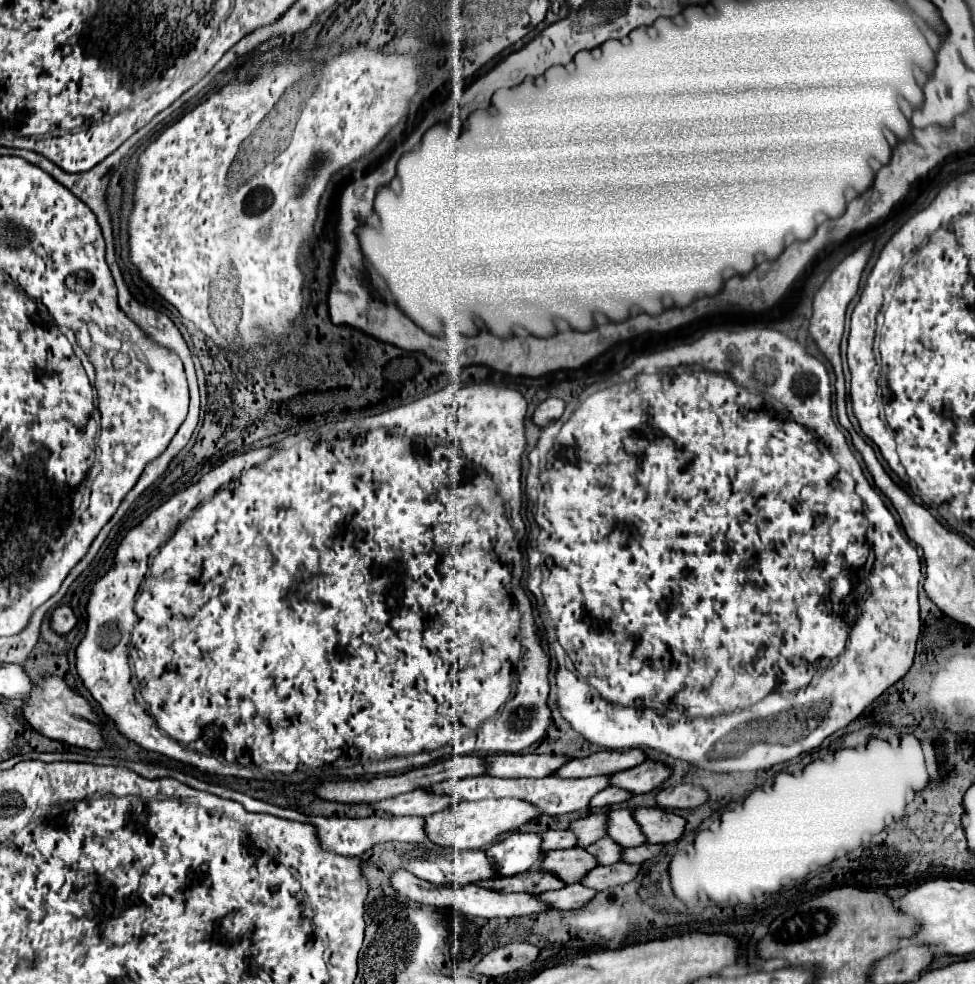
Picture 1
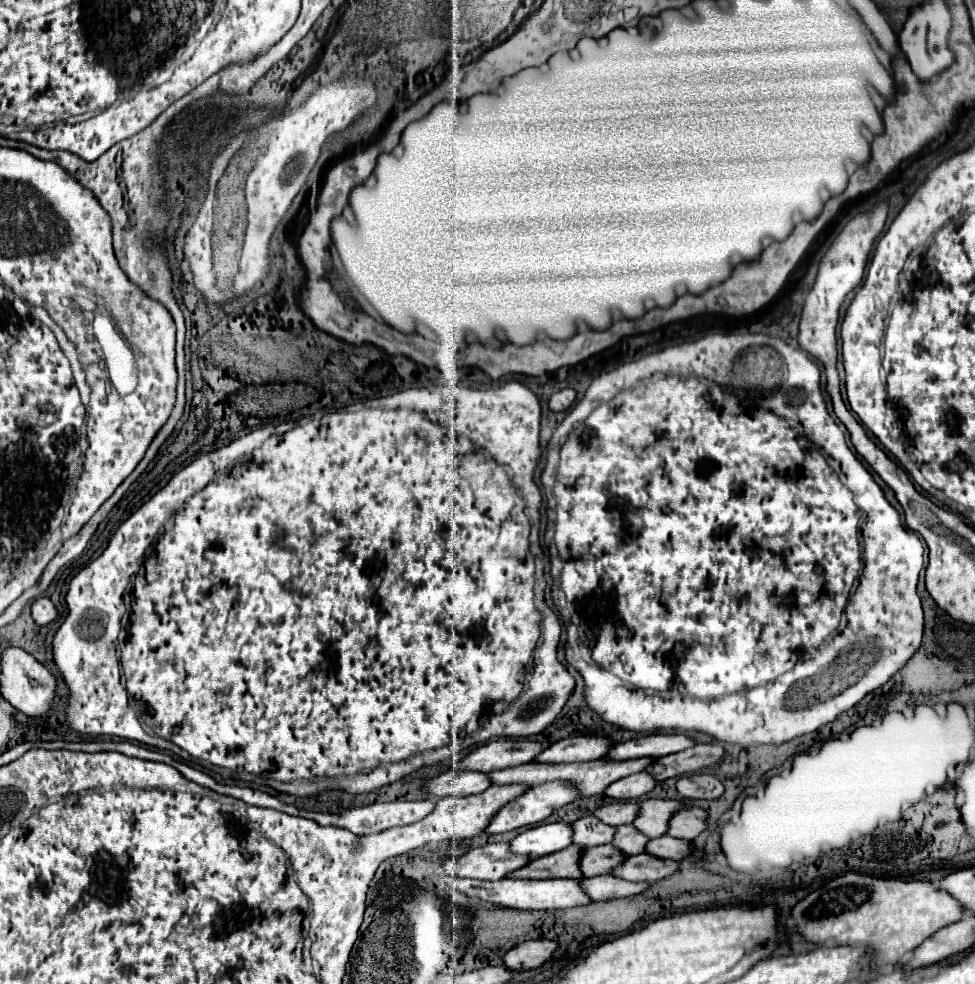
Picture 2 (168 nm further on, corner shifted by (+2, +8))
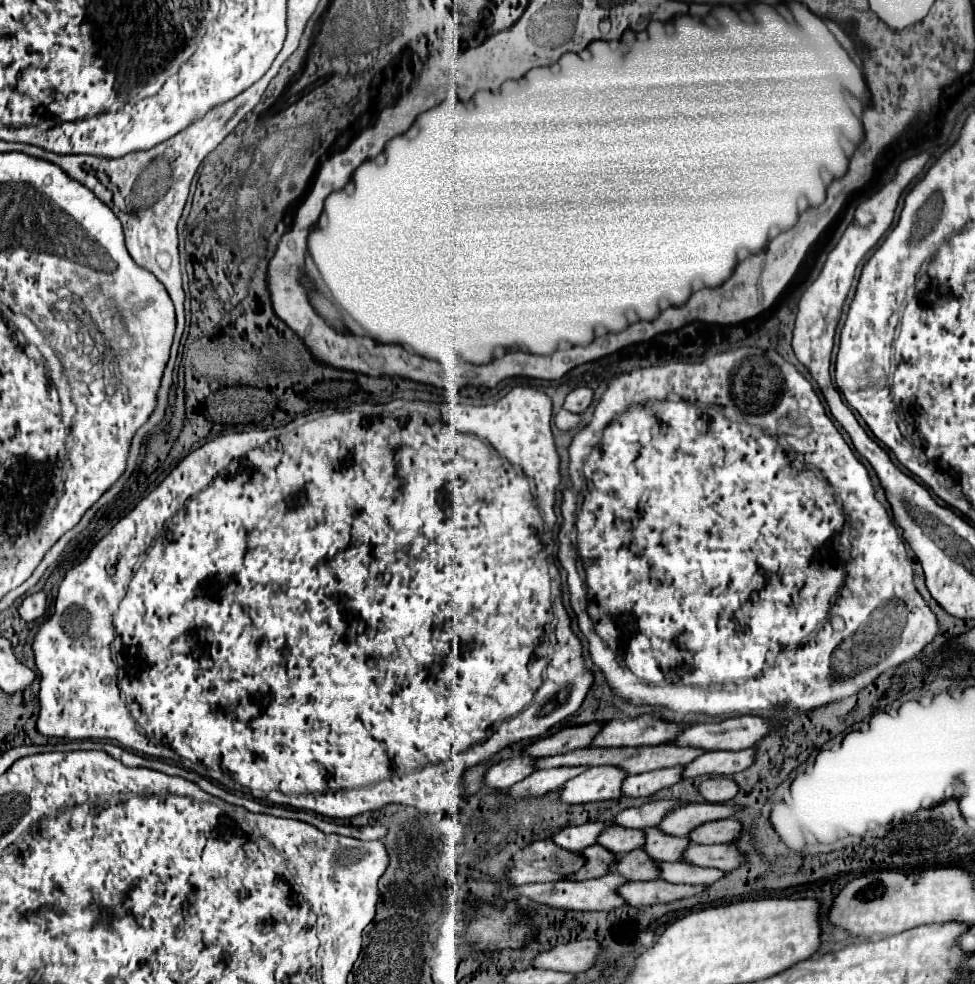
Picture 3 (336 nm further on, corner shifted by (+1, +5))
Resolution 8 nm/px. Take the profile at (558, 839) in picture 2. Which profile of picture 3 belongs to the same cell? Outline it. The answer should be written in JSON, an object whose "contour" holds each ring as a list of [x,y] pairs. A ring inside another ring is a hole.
{"contour":[[[589,822],[581,826],[567,826],[555,832],[549,840],[553,840],[561,848],[569,848],[569,852],[579,852],[591,844],[595,844],[599,832],[603,830],[603,822]]]}

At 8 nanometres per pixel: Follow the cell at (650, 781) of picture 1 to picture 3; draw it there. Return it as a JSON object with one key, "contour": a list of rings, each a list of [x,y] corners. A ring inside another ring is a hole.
{"contour":[[[755,748],[739,750],[739,752],[727,752],[727,750],[717,750],[717,752],[705,752],[697,756],[697,760],[685,764],[683,768],[683,778],[691,776],[733,776],[747,766],[753,764]]]}

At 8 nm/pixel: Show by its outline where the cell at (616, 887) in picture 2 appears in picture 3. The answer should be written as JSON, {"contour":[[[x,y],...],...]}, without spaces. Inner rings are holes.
{"contour":[[[643,880],[643,882],[627,882],[625,886],[617,888],[617,894],[627,900],[631,906],[651,906],[659,902],[673,902],[677,898],[693,896],[701,892],[701,886],[687,886],[687,884],[669,884],[665,880]]]}

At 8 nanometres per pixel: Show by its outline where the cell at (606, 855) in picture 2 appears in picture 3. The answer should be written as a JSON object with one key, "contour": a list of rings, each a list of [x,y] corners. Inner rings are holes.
{"contour":[[[633,850],[623,856],[617,856],[617,868],[613,868],[613,872],[627,876],[627,880],[655,880],[655,878],[659,878],[655,862],[641,850]]]}

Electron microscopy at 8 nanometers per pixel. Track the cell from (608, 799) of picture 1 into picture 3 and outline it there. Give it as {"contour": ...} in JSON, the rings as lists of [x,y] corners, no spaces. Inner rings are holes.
{"contour":[[[675,766],[675,768],[665,768],[665,770],[653,770],[653,772],[627,776],[623,780],[623,788],[621,788],[623,792],[621,794],[629,796],[629,798],[653,796],[661,788],[669,788],[675,782],[679,782],[681,780],[681,770],[683,770],[683,766]]]}

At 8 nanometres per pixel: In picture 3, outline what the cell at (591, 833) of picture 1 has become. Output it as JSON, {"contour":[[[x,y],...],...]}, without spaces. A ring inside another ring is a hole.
{"contour":[[[657,800],[657,802],[647,802],[641,804],[639,808],[627,808],[623,812],[619,812],[613,822],[625,828],[647,828],[647,826],[655,826],[669,810],[673,810],[675,806],[679,806],[683,802],[679,800]]]}

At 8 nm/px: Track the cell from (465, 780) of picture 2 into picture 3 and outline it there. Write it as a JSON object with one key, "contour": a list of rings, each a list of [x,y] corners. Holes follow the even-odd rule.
{"contour":[[[517,756],[511,760],[503,760],[495,766],[491,766],[485,774],[483,774],[483,784],[495,790],[503,790],[503,788],[511,788],[515,782],[527,778],[535,768],[533,768],[533,758],[529,756]]]}

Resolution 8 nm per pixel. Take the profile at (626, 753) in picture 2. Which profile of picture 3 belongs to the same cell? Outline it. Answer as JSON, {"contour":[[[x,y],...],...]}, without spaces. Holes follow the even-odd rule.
{"contour":[[[757,716],[729,718],[719,724],[695,724],[675,736],[669,744],[701,750],[745,750],[769,732],[765,720]]]}

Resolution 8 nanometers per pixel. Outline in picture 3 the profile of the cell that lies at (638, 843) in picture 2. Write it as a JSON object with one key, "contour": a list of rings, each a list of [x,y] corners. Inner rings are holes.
{"contour":[[[647,828],[645,832],[645,852],[657,862],[681,862],[681,852],[689,844],[689,838],[667,836],[657,828]]]}

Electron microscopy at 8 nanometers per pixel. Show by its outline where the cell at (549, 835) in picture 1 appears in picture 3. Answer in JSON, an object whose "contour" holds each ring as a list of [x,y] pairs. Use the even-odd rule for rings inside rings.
{"contour":[[[609,824],[597,838],[597,842],[603,846],[603,848],[609,848],[609,852],[617,852],[617,854],[623,854],[623,852],[631,852],[635,848],[641,848],[643,846],[643,838],[645,834],[641,830],[631,830],[631,828],[625,828],[625,826],[617,826],[617,824]]]}

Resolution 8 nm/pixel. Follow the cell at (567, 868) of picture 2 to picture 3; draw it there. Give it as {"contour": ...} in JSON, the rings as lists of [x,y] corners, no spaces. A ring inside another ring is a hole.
{"contour":[[[593,844],[591,848],[581,850],[581,856],[585,856],[585,864],[583,868],[579,868],[577,872],[571,872],[569,876],[565,876],[565,880],[589,880],[589,878],[601,878],[609,872],[609,866],[615,862],[615,854],[605,850],[599,844]]]}

